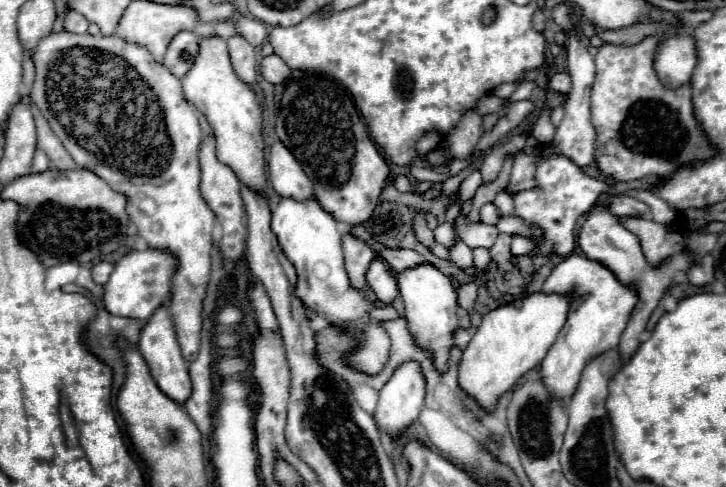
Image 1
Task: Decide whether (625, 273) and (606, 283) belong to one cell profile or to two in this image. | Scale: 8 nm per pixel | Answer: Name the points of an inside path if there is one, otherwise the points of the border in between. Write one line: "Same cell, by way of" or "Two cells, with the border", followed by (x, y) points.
Two cells, with the border (584, 254), (588, 259), (608, 267), (620, 283), (637, 291), (637, 303), (630, 315), (627, 327), (620, 337), (618, 349)

